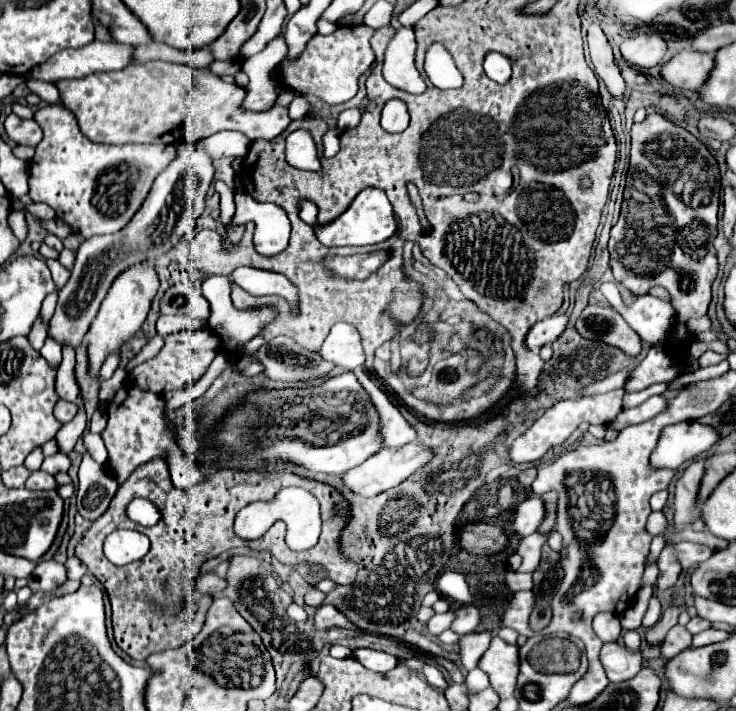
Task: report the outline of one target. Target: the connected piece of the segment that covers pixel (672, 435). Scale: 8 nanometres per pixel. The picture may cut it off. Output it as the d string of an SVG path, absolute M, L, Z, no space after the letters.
M681 422L665 426L651 454L651 468L679 468L683 462L707 452L719 434L699 422Z

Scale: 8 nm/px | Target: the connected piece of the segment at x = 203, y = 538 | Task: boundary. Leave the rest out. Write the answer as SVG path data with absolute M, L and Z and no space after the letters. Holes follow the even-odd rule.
M155 458L153 462L139 466L119 486L107 512L91 524L91 528L85 532L81 542L75 546L75 556L105 586L105 590L109 594L111 610L113 610L111 622L113 622L115 642L133 660L145 660L149 654L179 648L193 638L193 628L189 622L167 622L167 628L157 628L157 624L165 626L165 622L153 622L153 606L155 606L155 598L161 598L161 582L167 578L183 578L183 580L193 582L199 574L199 566L205 560L215 558L221 552L227 552L231 548L249 546L251 550L269 550L283 564L291 564L291 566L295 566L299 562L319 564L321 568L327 570L327 576L333 582L337 582L337 584L355 582L357 566L339 554L339 532L347 524L349 504L343 500L343 496L335 488L295 476L295 474L287 474L287 472L271 474L264 470L234 469L226 466L207 470L213 470L213 472L195 488L175 490L173 484L169 484L169 470L165 460ZM287 486L301 486L319 500L323 532L321 532L317 546L313 546L311 550L305 550L305 552L289 550L285 544L285 524L283 522L275 522L267 530L267 534L261 536L259 540L245 542L245 540L237 538L233 532L235 514L245 504L251 504L257 500L273 500L275 494ZM135 498L145 498L145 500L157 504L157 508L161 512L161 520L155 526L151 526L151 528L141 526L127 516L127 504ZM113 528L129 528L129 530L143 532L151 540L151 550L147 552L147 556L143 556L139 562L131 562L127 566L113 566L111 562L107 562L101 546L103 546L105 536L111 534Z

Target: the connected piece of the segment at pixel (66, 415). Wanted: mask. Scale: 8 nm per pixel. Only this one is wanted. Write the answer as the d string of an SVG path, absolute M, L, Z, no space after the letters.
M59 400L59 402L55 404L55 418L57 418L61 424L73 420L75 414L77 414L77 406L75 406L75 404L65 402L65 400Z

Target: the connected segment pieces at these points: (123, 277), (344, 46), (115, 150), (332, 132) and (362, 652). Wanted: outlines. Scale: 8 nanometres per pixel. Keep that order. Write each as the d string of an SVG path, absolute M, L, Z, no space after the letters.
M139 262L139 266L129 266L111 284L111 290L107 292L107 298L103 300L103 306L99 308L99 314L95 316L95 322L91 324L89 330L89 368L95 376L105 356L111 350L119 350L121 344L141 328L157 290L159 290L159 274L155 262Z
M345 26L337 28L329 36L315 34L303 54L293 60L285 62L285 66L279 66L279 76L283 84L289 84L299 94L315 94L327 104L343 104L351 100L357 94L357 80L363 72L369 70L375 56L369 46L369 40L373 36L373 30L369 26Z
M61 104L43 106L35 112L35 122L45 136L31 160L31 200L53 206L57 218L65 220L83 238L113 234L127 226L153 184L155 176L145 170L145 162L155 162L155 144L95 144L79 130L75 114Z
M329 128L325 132L325 136L322 138L325 158L331 158L331 156L337 154L337 150L339 150L339 134L341 134L339 128Z
M359 648L353 651L353 658L373 672L389 672L397 666L397 658L379 650Z

